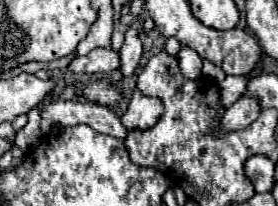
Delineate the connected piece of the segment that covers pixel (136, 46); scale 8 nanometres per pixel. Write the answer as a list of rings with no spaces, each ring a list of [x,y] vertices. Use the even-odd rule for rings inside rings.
[[[128,27],[126,33],[124,33],[124,45],[120,49],[120,59],[122,59],[122,73],[124,77],[130,77],[134,73],[134,69],[138,67],[140,63],[140,57],[142,57],[142,41],[140,41],[140,33],[136,27]]]

